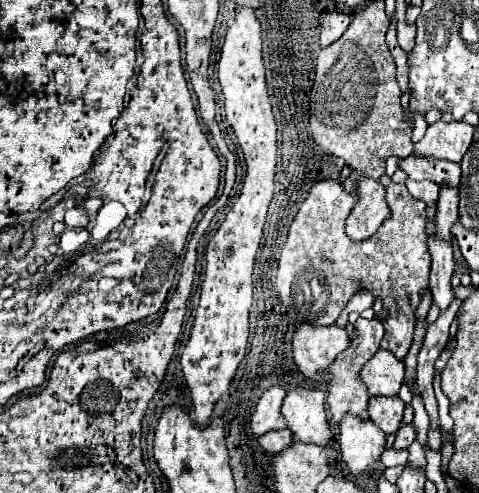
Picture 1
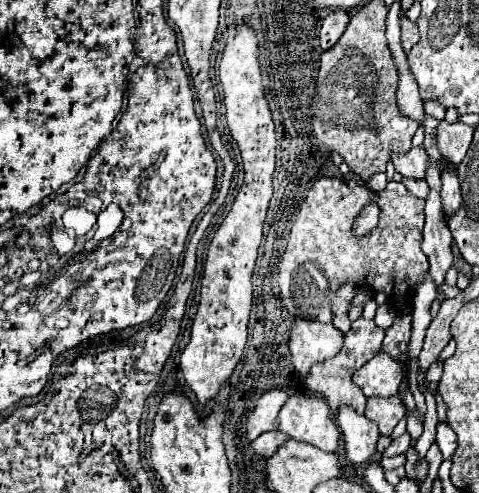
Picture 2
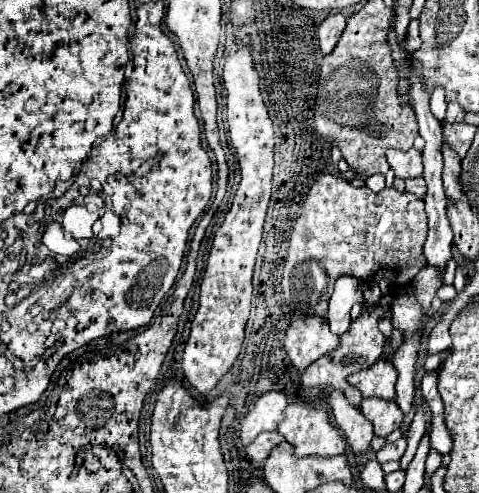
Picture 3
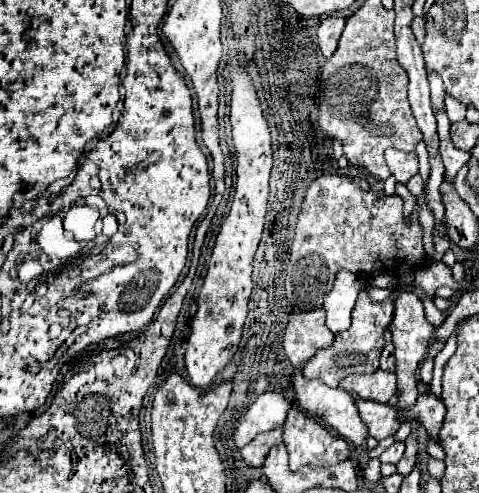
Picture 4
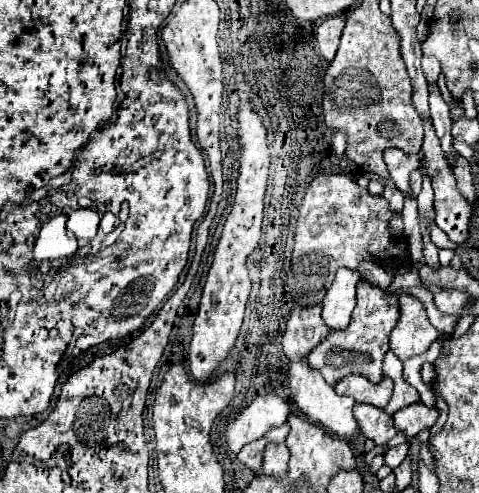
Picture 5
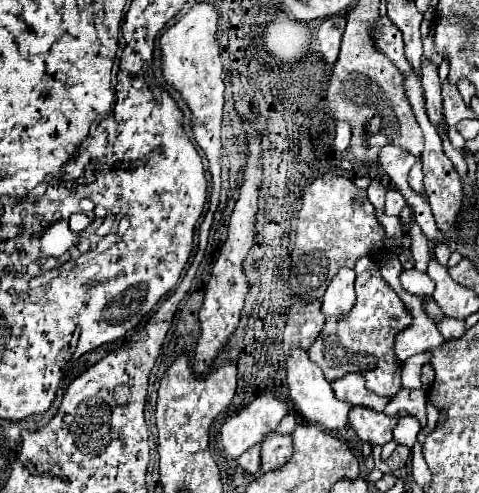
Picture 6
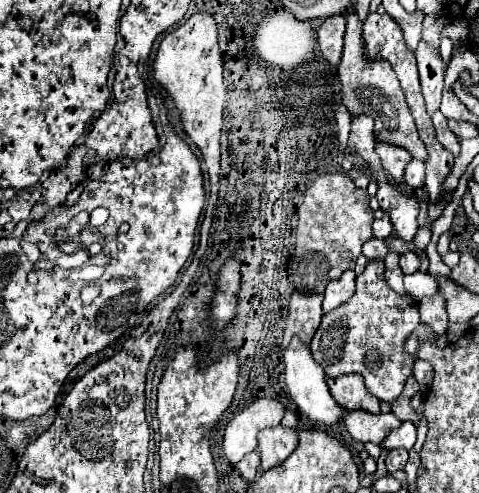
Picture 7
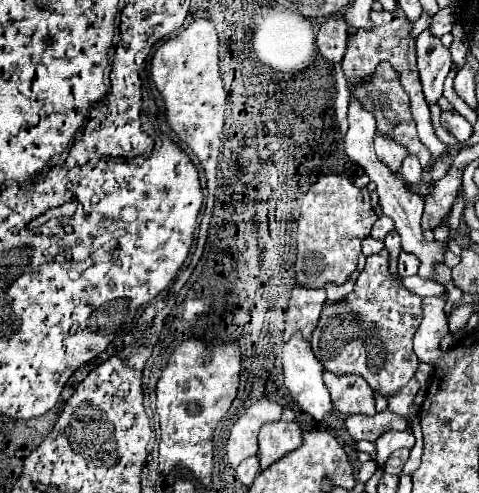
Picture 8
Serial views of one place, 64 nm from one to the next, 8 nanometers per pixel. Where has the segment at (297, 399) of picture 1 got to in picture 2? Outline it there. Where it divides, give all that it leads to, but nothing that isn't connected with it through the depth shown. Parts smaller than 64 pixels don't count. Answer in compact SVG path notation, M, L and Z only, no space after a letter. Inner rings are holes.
M306 392L292 394L280 410L280 430L300 442L310 442L320 450L334 452L338 428L330 418L330 408L322 396Z

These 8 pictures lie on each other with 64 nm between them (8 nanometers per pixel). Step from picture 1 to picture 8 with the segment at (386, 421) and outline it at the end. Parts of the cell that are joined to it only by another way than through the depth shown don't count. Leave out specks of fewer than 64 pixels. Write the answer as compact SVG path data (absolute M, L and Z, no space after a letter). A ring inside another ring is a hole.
M390 410L378 412L374 416L352 414L346 418L346 430L350 432L350 436L354 440L370 440L370 442L374 442L388 430L404 430L406 424L408 422L402 416L396 416Z

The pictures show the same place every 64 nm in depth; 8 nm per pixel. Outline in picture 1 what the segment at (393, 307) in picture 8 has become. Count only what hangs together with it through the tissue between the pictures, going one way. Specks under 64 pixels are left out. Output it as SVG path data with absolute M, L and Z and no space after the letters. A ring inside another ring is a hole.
M358 318L356 320L356 332L350 336L352 344L346 352L342 352L336 362L330 366L332 378L330 382L326 382L326 390L328 390L328 410L330 410L330 418L334 424L340 424L340 420L346 416L346 412L352 412L356 416L360 416L362 420L368 420L368 390L364 388L364 382L360 380L360 370L364 368L364 364L372 358L372 354L380 348L380 340L384 336L384 326L374 318L374 320L366 320L366 318Z

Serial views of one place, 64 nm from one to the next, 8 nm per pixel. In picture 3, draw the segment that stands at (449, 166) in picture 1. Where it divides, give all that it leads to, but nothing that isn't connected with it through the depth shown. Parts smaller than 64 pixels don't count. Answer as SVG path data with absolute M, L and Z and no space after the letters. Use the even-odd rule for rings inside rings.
M410 148L406 152L402 150L388 150L386 152L388 164L394 168L394 174L402 180L422 176L422 152L416 148Z

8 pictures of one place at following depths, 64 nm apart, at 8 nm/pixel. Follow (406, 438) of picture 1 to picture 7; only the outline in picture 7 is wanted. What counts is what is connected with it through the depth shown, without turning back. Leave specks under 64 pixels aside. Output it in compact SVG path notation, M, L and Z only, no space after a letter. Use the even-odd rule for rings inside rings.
M396 448L396 450L390 450L388 458L386 458L386 468L388 472L396 472L396 470L402 470L404 464L408 460L408 450L404 448Z

